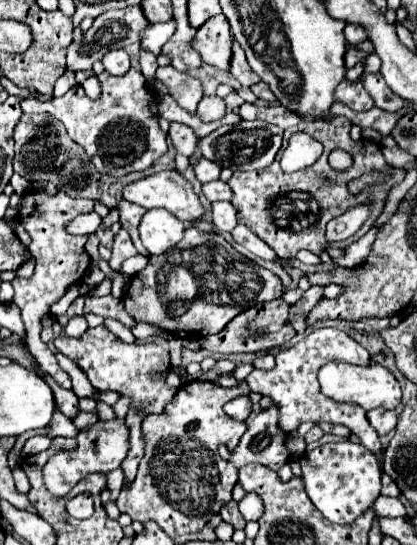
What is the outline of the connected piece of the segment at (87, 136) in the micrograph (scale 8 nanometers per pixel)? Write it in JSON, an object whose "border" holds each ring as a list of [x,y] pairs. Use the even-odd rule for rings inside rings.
{"border":[[[135,68],[121,78],[107,72],[101,72],[97,78],[101,84],[101,96],[97,100],[83,98],[83,86],[75,86],[65,96],[49,102],[23,100],[21,108],[23,112],[49,112],[53,118],[61,120],[71,140],[85,148],[93,166],[103,174],[121,178],[131,172],[147,170],[167,152],[167,136],[159,128],[159,110],[153,90]]]}

